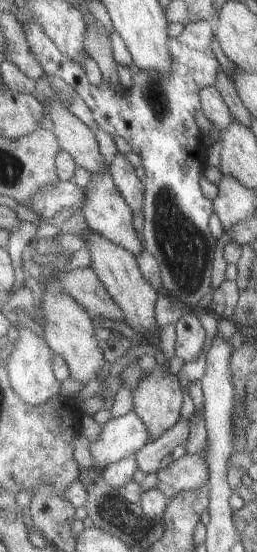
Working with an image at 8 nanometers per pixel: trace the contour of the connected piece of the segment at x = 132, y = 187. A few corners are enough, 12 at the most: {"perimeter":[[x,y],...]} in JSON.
{"perimeter":[[116,153],[109,167],[134,213],[144,211],[147,187]]}

